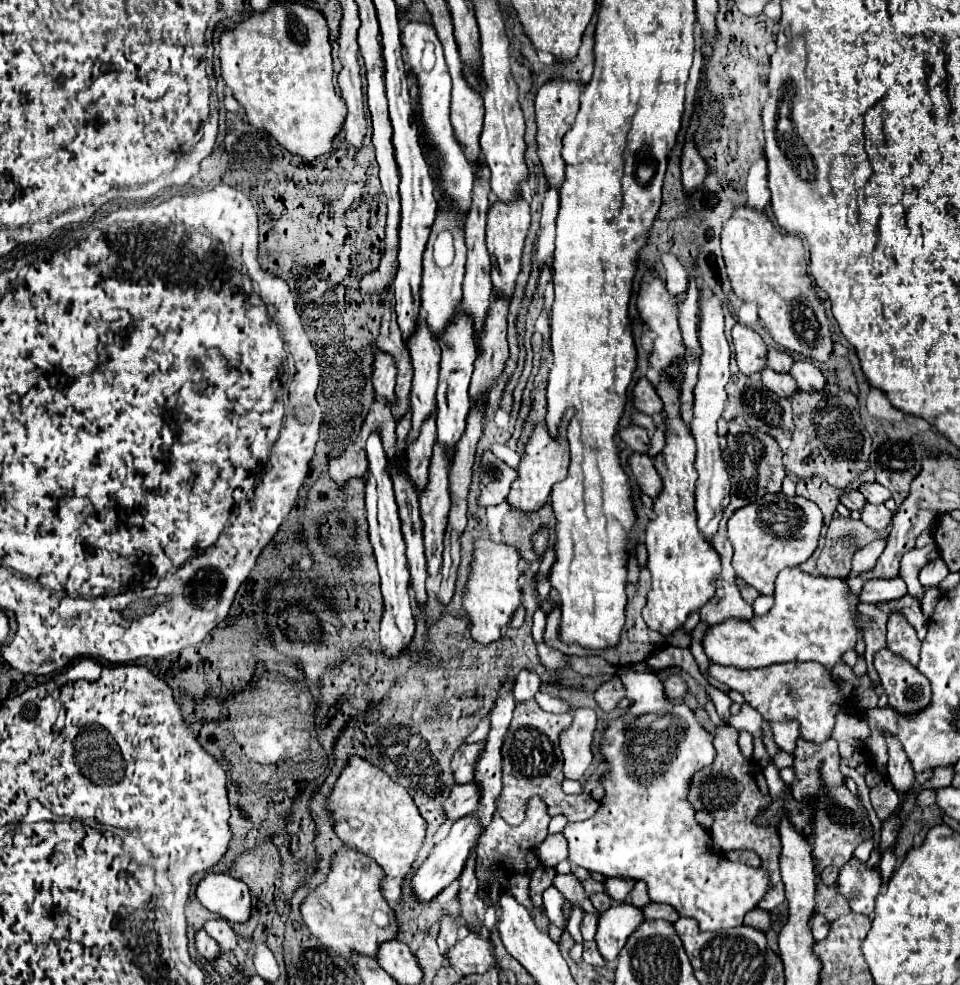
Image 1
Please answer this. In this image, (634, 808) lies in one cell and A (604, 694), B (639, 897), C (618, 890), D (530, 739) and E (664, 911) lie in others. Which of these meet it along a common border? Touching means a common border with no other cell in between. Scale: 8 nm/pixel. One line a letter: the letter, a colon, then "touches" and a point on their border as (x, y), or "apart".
A: touches (623, 687)
B: touches (646, 888)
C: touches (622, 877)
D: touches (588, 817)
E: touches (669, 905)

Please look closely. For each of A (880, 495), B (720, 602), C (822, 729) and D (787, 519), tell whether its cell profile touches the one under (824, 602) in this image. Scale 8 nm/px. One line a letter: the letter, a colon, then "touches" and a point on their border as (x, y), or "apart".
A: apart
B: touches (732, 618)
C: touches (772, 665)
D: touches (777, 576)

